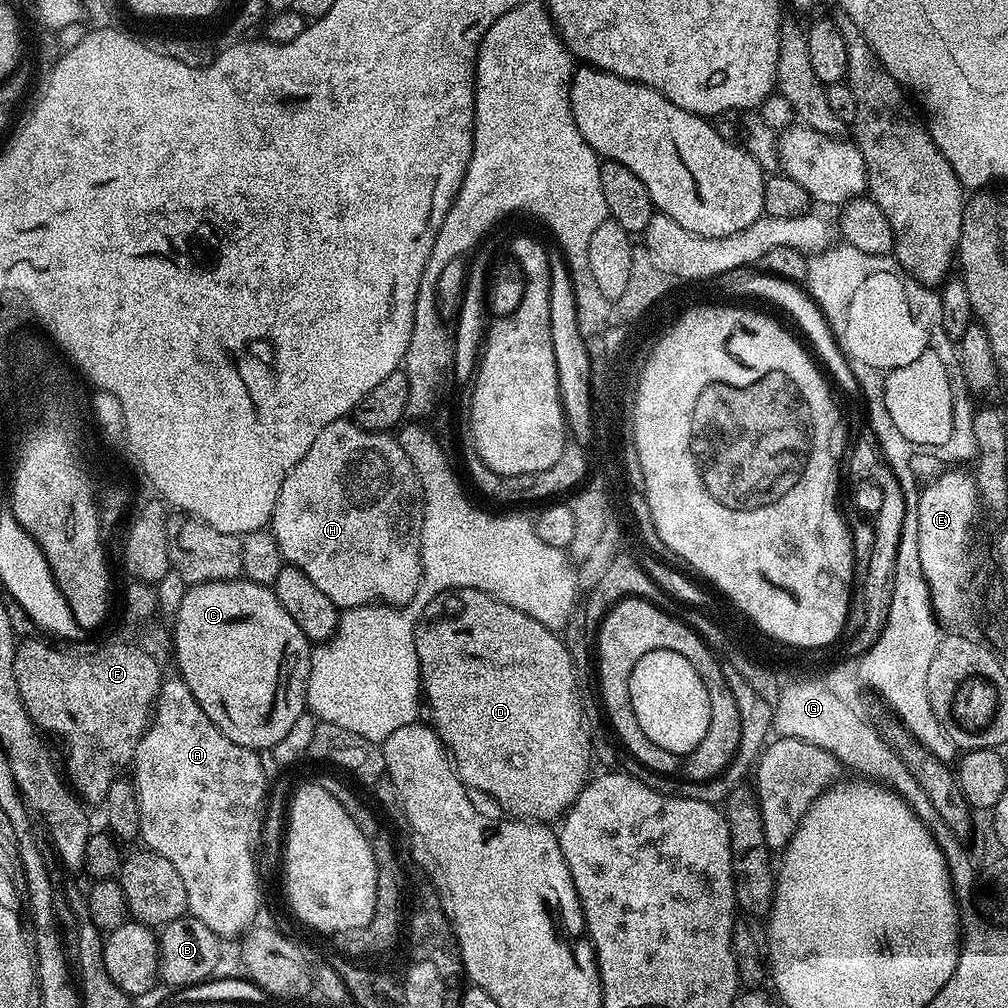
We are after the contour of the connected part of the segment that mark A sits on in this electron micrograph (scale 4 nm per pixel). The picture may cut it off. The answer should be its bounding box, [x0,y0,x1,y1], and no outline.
[134,674,269,938]

